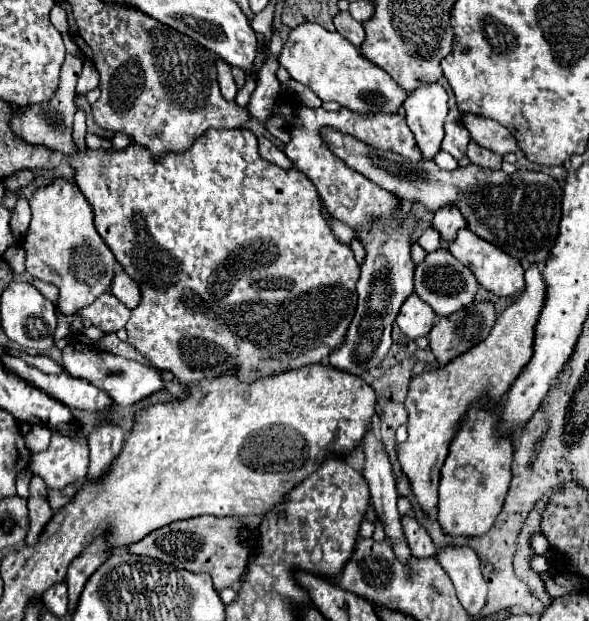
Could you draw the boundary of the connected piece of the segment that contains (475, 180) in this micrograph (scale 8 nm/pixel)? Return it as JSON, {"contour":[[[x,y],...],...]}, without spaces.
{"contour":[[[325,128],[321,136],[325,138],[331,152],[347,166],[355,168],[401,200],[421,202],[431,212],[437,212],[443,206],[457,206],[465,216],[467,228],[471,232],[499,246],[503,252],[521,262],[543,264],[557,240],[563,190],[549,174],[529,170],[505,174],[503,170],[479,168],[477,164],[459,166],[457,170],[443,170],[433,160],[409,162],[399,154],[375,150],[357,138],[345,136],[333,128]]]}

